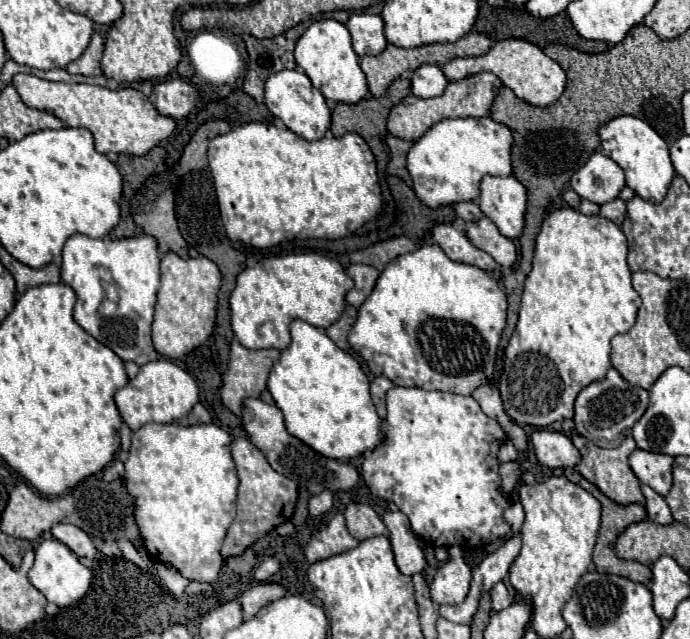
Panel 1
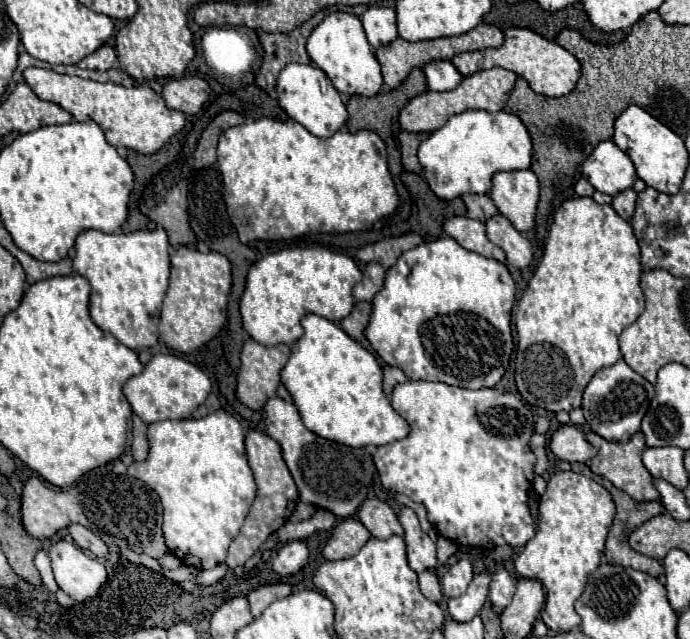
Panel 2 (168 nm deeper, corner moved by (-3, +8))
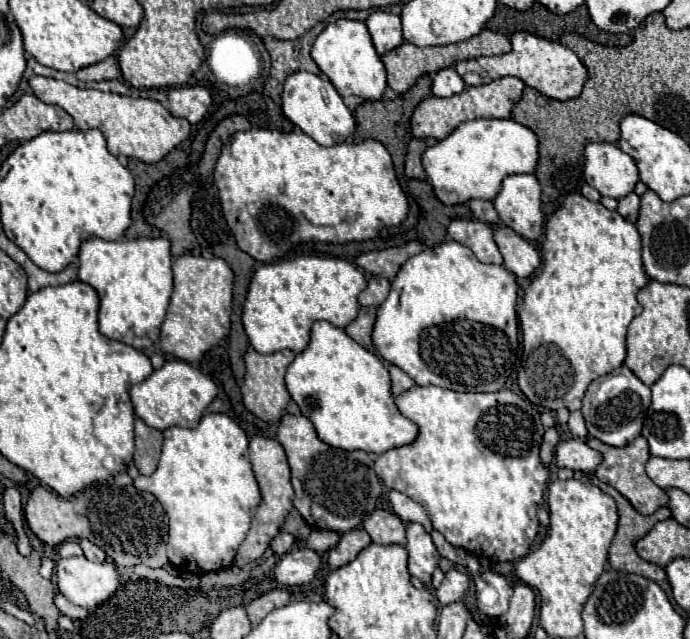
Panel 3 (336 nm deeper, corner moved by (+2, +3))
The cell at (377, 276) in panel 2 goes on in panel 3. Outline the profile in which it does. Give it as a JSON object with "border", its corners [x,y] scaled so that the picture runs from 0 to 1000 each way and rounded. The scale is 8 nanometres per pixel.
{"border":[[[542,430],[533,437],[530,452],[519,462],[519,474],[530,480],[548,480],[562,465],[562,455],[565,455],[565,440],[559,433]]]}

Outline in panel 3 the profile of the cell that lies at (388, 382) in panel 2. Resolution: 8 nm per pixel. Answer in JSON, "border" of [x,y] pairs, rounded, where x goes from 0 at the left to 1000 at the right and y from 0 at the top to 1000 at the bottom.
{"border":[[[565,571],[562,581],[565,581],[565,593],[568,593],[568,618],[571,618],[571,621],[580,618],[580,615],[586,615],[588,609],[594,609],[594,606],[600,603],[600,596],[597,596],[583,577]]]}

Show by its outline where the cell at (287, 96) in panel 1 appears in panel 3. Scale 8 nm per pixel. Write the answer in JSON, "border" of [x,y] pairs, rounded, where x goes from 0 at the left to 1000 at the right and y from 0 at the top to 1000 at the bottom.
{"border":[[[443,111],[417,117],[409,139],[409,174],[429,199],[435,199],[443,211],[449,211],[461,227],[470,230],[501,221],[501,214],[516,202],[513,180],[501,171],[481,130],[464,117]]]}

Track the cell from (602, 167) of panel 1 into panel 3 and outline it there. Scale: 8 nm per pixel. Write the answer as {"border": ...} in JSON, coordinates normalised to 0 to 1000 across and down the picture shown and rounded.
{"border":[[[852,224],[846,236],[846,280],[872,308],[904,308],[925,286],[925,264],[913,243],[890,224]]]}

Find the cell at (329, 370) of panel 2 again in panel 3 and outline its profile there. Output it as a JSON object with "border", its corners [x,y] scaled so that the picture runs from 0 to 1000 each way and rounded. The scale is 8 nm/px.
{"border":[[[458,502],[452,509],[446,543],[429,556],[414,581],[414,609],[435,637],[438,649],[455,662],[464,690],[475,693],[478,700],[501,706],[525,703],[530,709],[557,709],[562,703],[597,693],[606,681],[606,665],[588,656],[571,634],[571,621],[565,615],[565,587],[554,565],[542,552],[525,546],[516,534],[510,534],[499,521],[499,515],[490,515],[475,502]]]}

